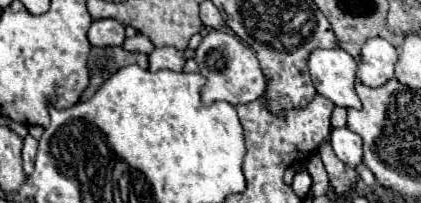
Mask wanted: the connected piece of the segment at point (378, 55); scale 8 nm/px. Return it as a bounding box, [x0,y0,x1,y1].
[357,38,397,88]

